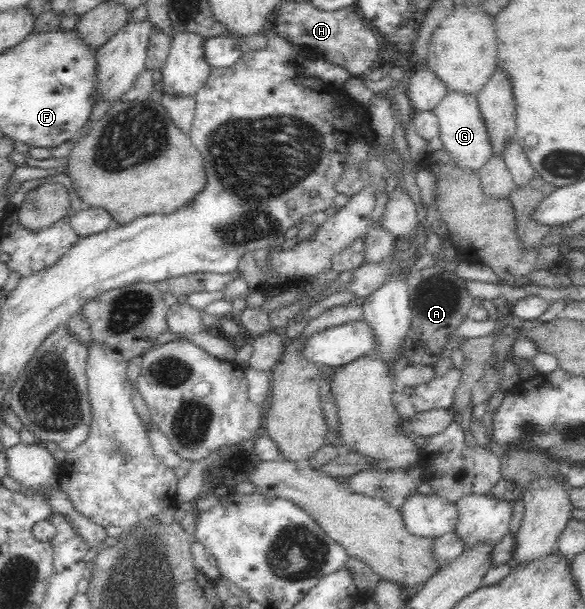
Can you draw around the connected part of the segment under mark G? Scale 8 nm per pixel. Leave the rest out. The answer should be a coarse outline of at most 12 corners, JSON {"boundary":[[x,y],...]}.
{"boundary":[[449,90],[433,112],[456,167],[491,158],[477,96]]}

